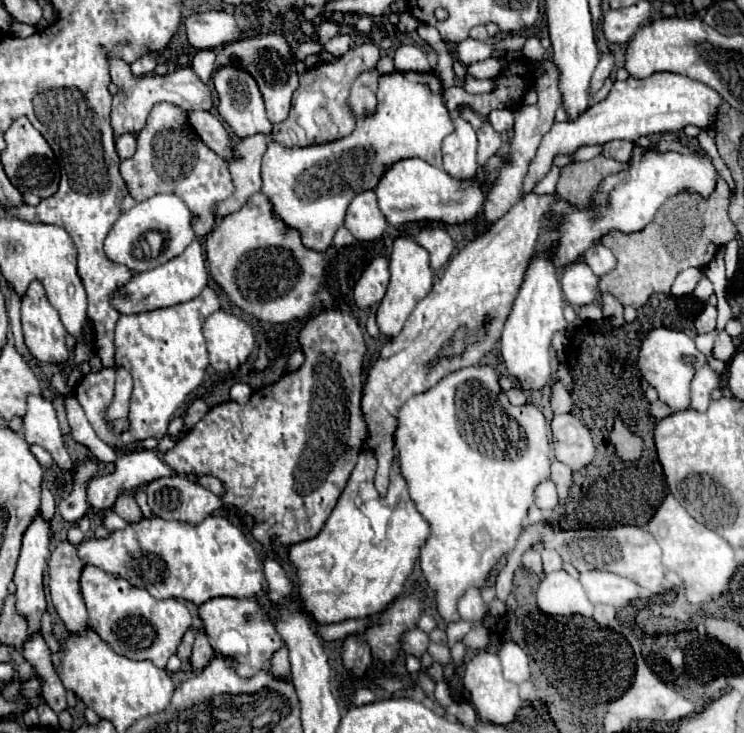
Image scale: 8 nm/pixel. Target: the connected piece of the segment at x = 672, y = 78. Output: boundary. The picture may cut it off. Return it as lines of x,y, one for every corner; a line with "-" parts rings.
657,72
653,76
647,76
643,80
627,78
625,82
615,82
609,96
593,104
577,124
573,122
557,122
553,128
543,136
537,156
529,166
529,174
525,178
525,192
531,192
537,180
541,180
551,164
555,154
573,154
577,148
585,144
605,144
609,140
631,140
635,142
639,136
651,136
651,134
665,134
681,130
687,124
707,128
715,122
715,114
721,106
721,96
711,90
709,86
691,80
681,74
673,72

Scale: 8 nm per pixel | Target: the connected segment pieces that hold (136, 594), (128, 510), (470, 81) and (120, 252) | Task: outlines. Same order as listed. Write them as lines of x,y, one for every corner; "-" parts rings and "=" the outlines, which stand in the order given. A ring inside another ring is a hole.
94,566
83,570
81,592
93,630
97,630
117,654
131,660
151,660
155,666
165,668
169,656
177,652
183,634
191,626
191,614
183,602
175,598
157,600
149,596
149,592
133,588
122,578
107,574
=
129,494
117,498
117,502
115,502
115,506
113,506
113,512
119,514
119,516
121,516
125,522
129,522
129,524
137,524
137,522
143,520
143,512
141,512
139,504
137,504
135,498
129,496
=
467,76
467,90
477,90
477,92
493,92
495,90
495,78
487,78
487,80
475,80
471,76
=
157,194
157,196
153,196
153,198
145,200
145,202
135,204
131,210
127,210
127,212
123,212
119,216
119,220
115,222
115,226
111,228
111,232
105,238
105,256
111,262
123,264
133,272
145,272
145,270
153,270
153,268
173,260
175,256
179,256
193,242
193,238
195,238
195,234
191,230
191,212
189,212
189,208
185,208
185,204
173,194
-
149,230
165,234
165,246
161,248
159,258
135,260
133,248
135,248
137,240

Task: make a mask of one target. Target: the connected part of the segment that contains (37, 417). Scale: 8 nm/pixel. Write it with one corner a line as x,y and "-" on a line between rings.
41,394
27,396
27,414
23,418
23,434
29,444
43,446
53,454
57,466
65,472
71,468
71,458
63,444
57,412
51,400

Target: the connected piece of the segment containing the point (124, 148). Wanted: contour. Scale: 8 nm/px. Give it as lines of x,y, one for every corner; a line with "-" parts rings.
121,134
115,138
115,146
117,146
117,154
121,160
131,158
135,152
135,136
133,134

